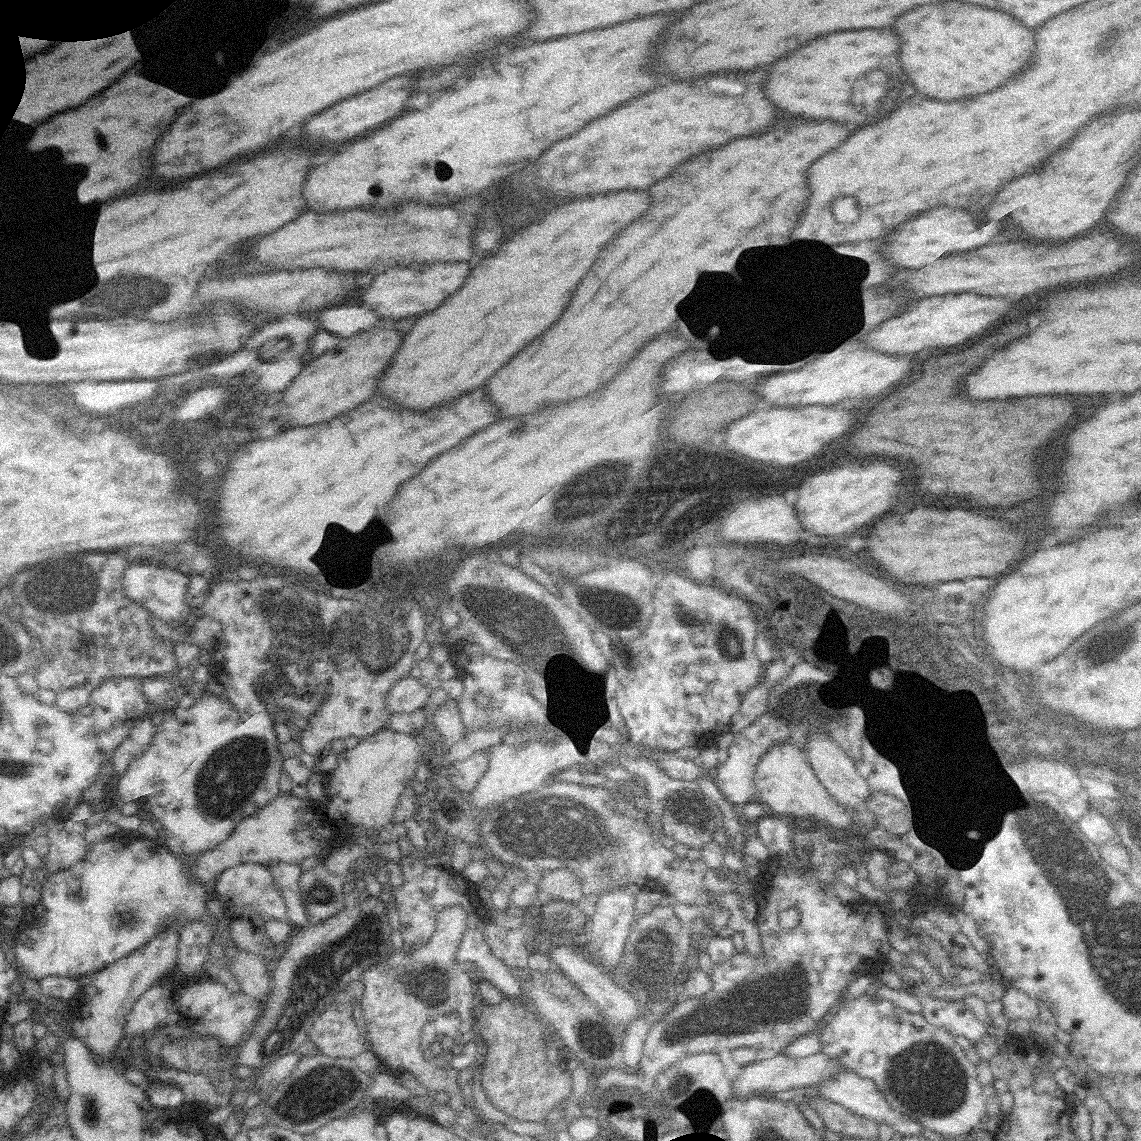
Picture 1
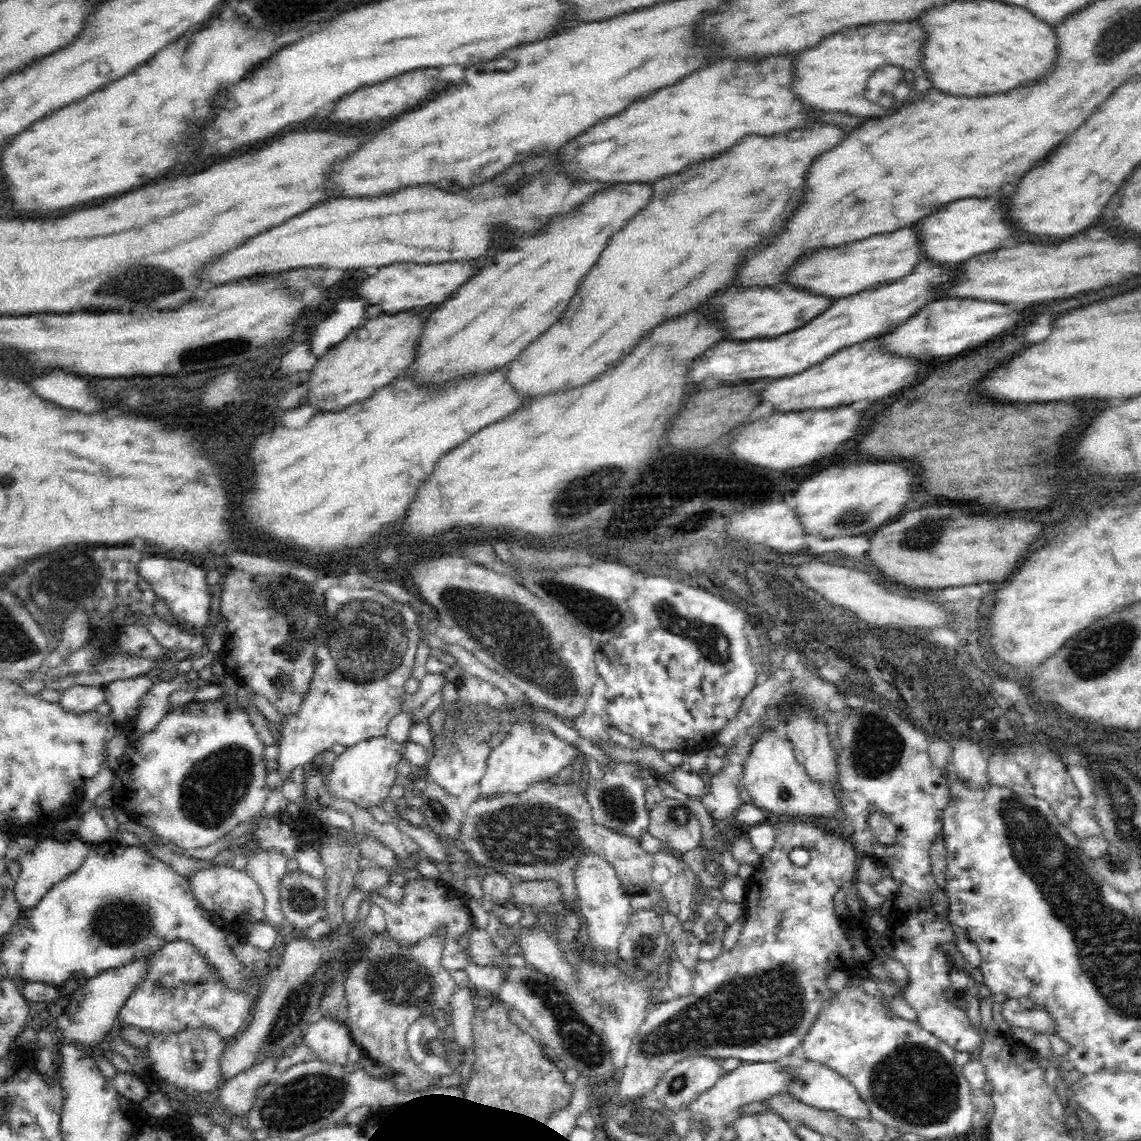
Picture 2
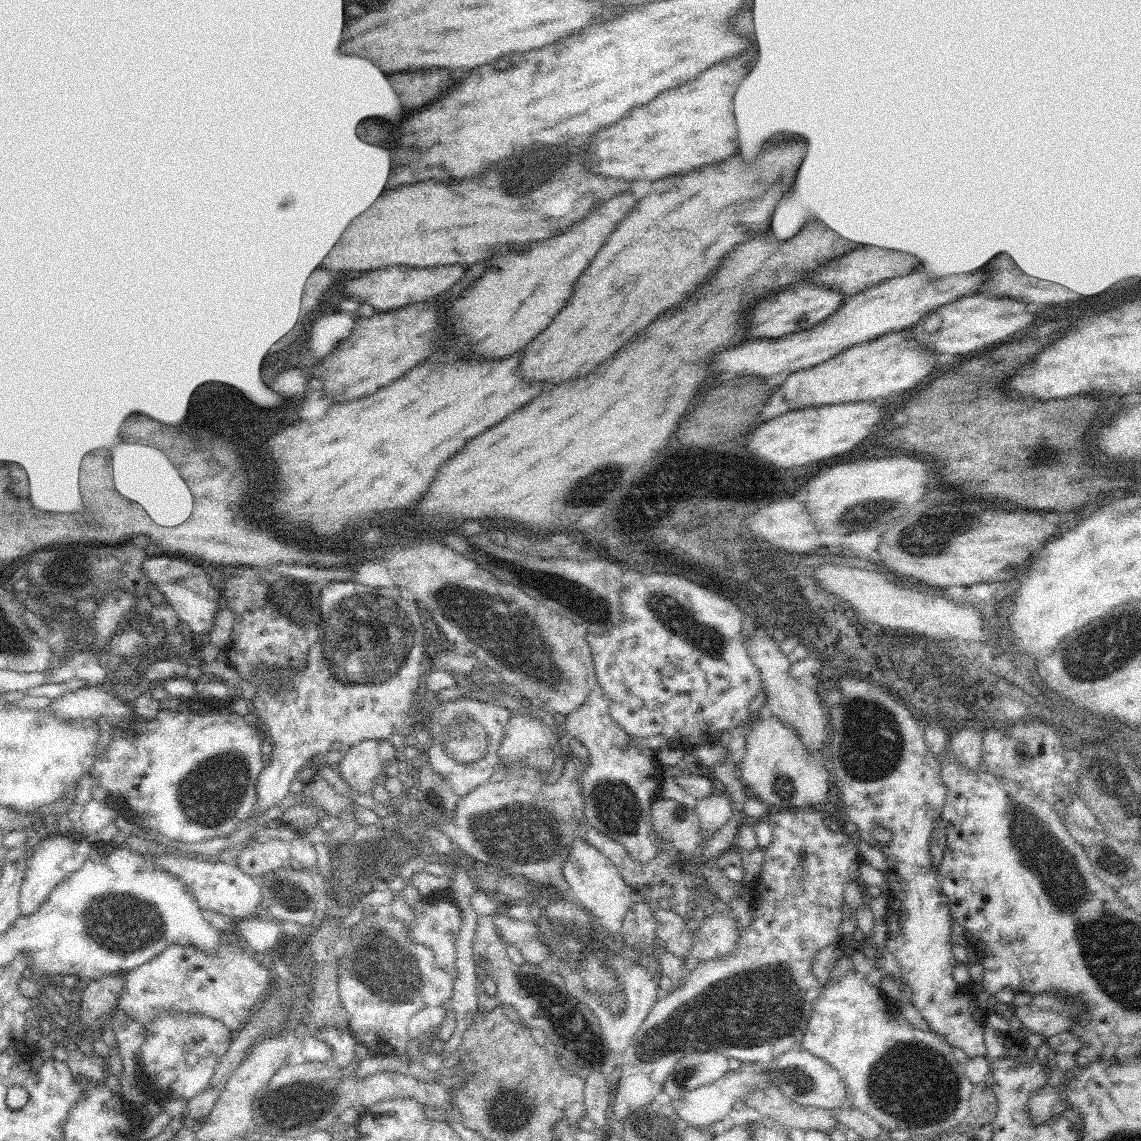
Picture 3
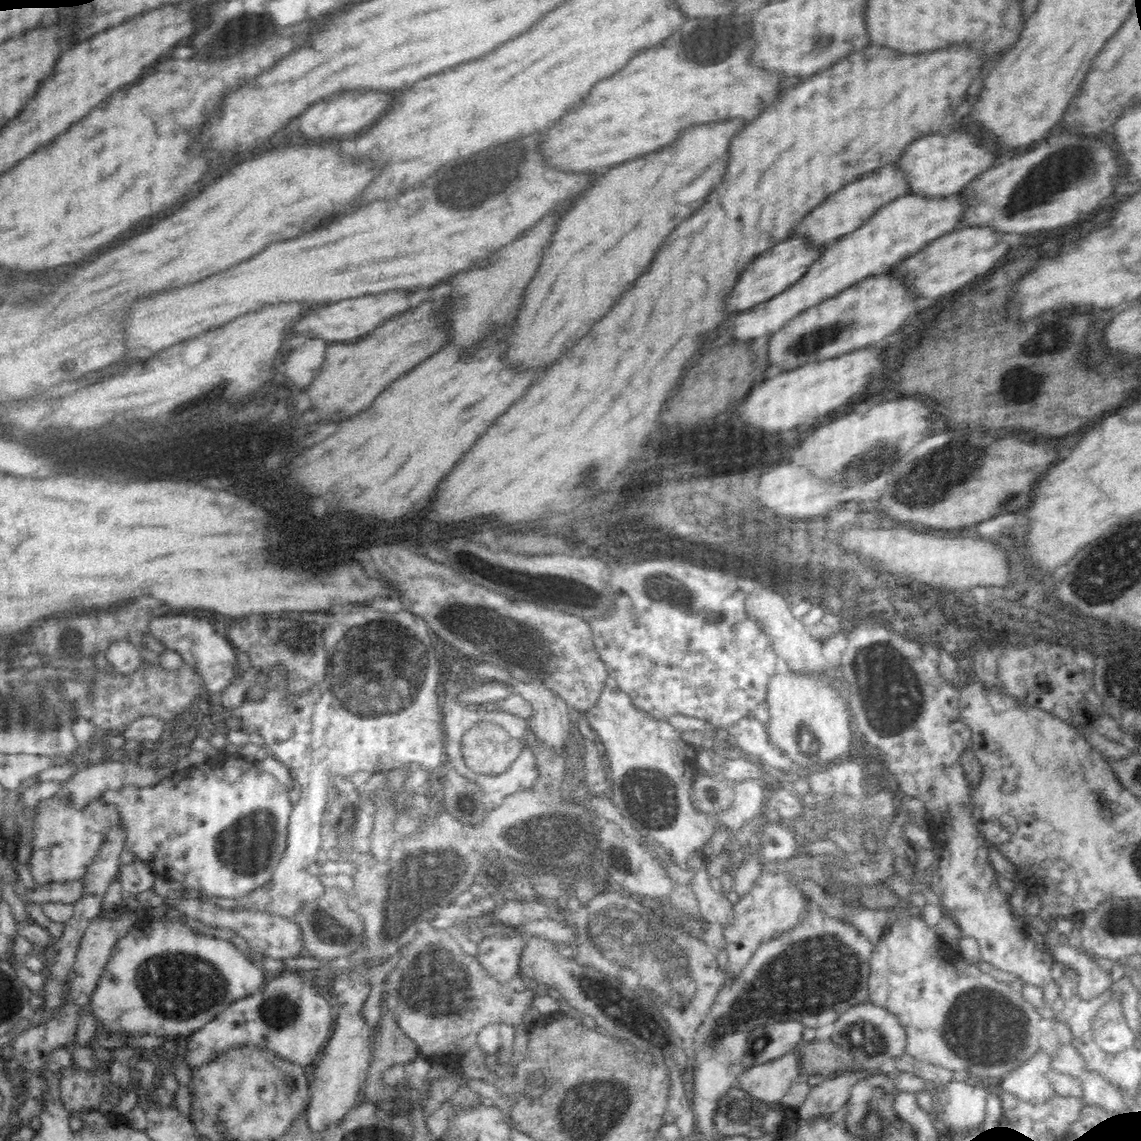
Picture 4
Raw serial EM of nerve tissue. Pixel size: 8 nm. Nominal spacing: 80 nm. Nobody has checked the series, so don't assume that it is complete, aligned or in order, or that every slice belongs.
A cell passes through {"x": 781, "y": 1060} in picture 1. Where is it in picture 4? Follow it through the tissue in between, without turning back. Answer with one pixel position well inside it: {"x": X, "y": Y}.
{"x": 770, "y": 1082}

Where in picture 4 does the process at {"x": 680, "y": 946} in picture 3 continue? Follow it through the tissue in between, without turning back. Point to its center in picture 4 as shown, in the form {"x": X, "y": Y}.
{"x": 715, "y": 907}

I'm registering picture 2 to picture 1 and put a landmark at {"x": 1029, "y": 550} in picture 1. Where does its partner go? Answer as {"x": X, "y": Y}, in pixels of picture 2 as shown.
{"x": 1018, "y": 557}

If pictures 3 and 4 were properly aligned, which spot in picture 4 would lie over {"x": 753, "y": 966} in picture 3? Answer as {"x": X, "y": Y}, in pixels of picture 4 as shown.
{"x": 809, "y": 935}

